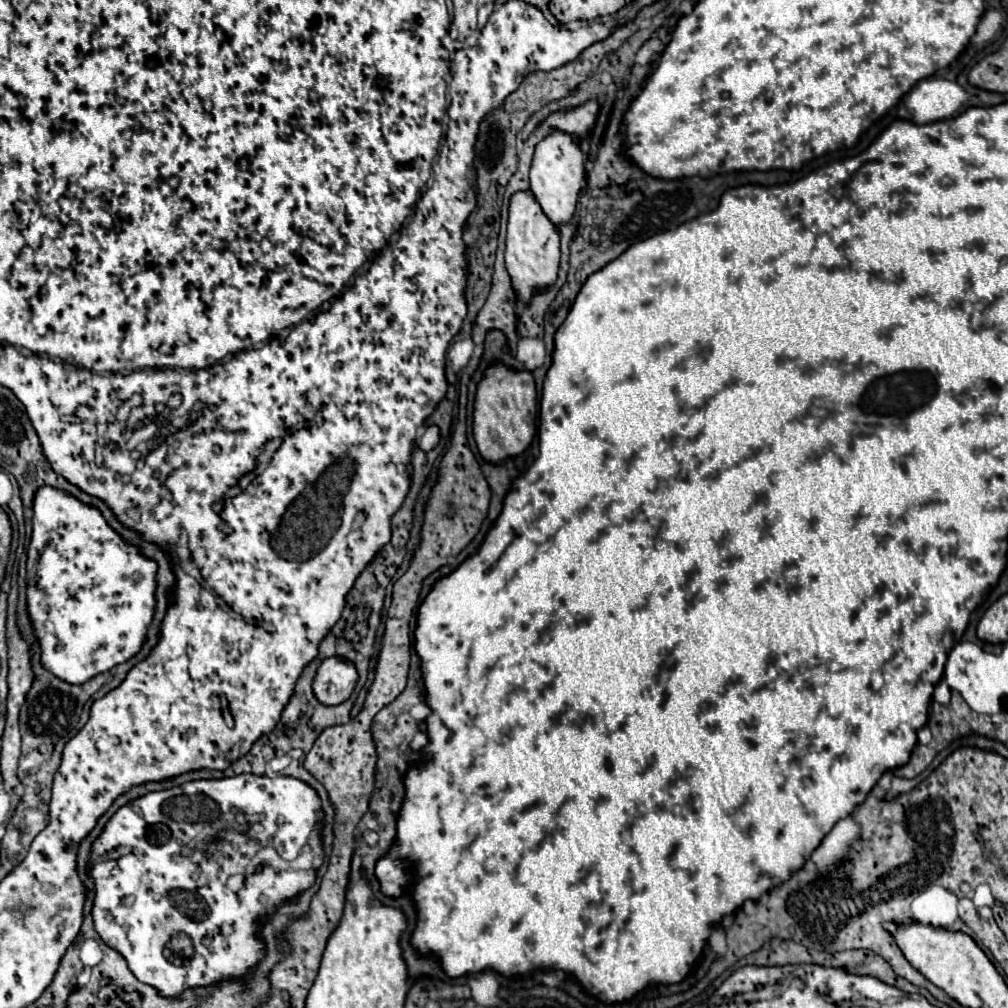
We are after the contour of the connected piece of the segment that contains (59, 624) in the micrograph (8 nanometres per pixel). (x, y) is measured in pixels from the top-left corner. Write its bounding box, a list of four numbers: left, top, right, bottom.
[27,487,157,685]

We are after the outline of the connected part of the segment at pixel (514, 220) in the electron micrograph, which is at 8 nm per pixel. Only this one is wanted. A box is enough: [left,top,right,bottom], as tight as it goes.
[505,191,559,307]

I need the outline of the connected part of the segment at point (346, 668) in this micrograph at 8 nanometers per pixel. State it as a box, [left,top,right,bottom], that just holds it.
[313,657,357,705]

